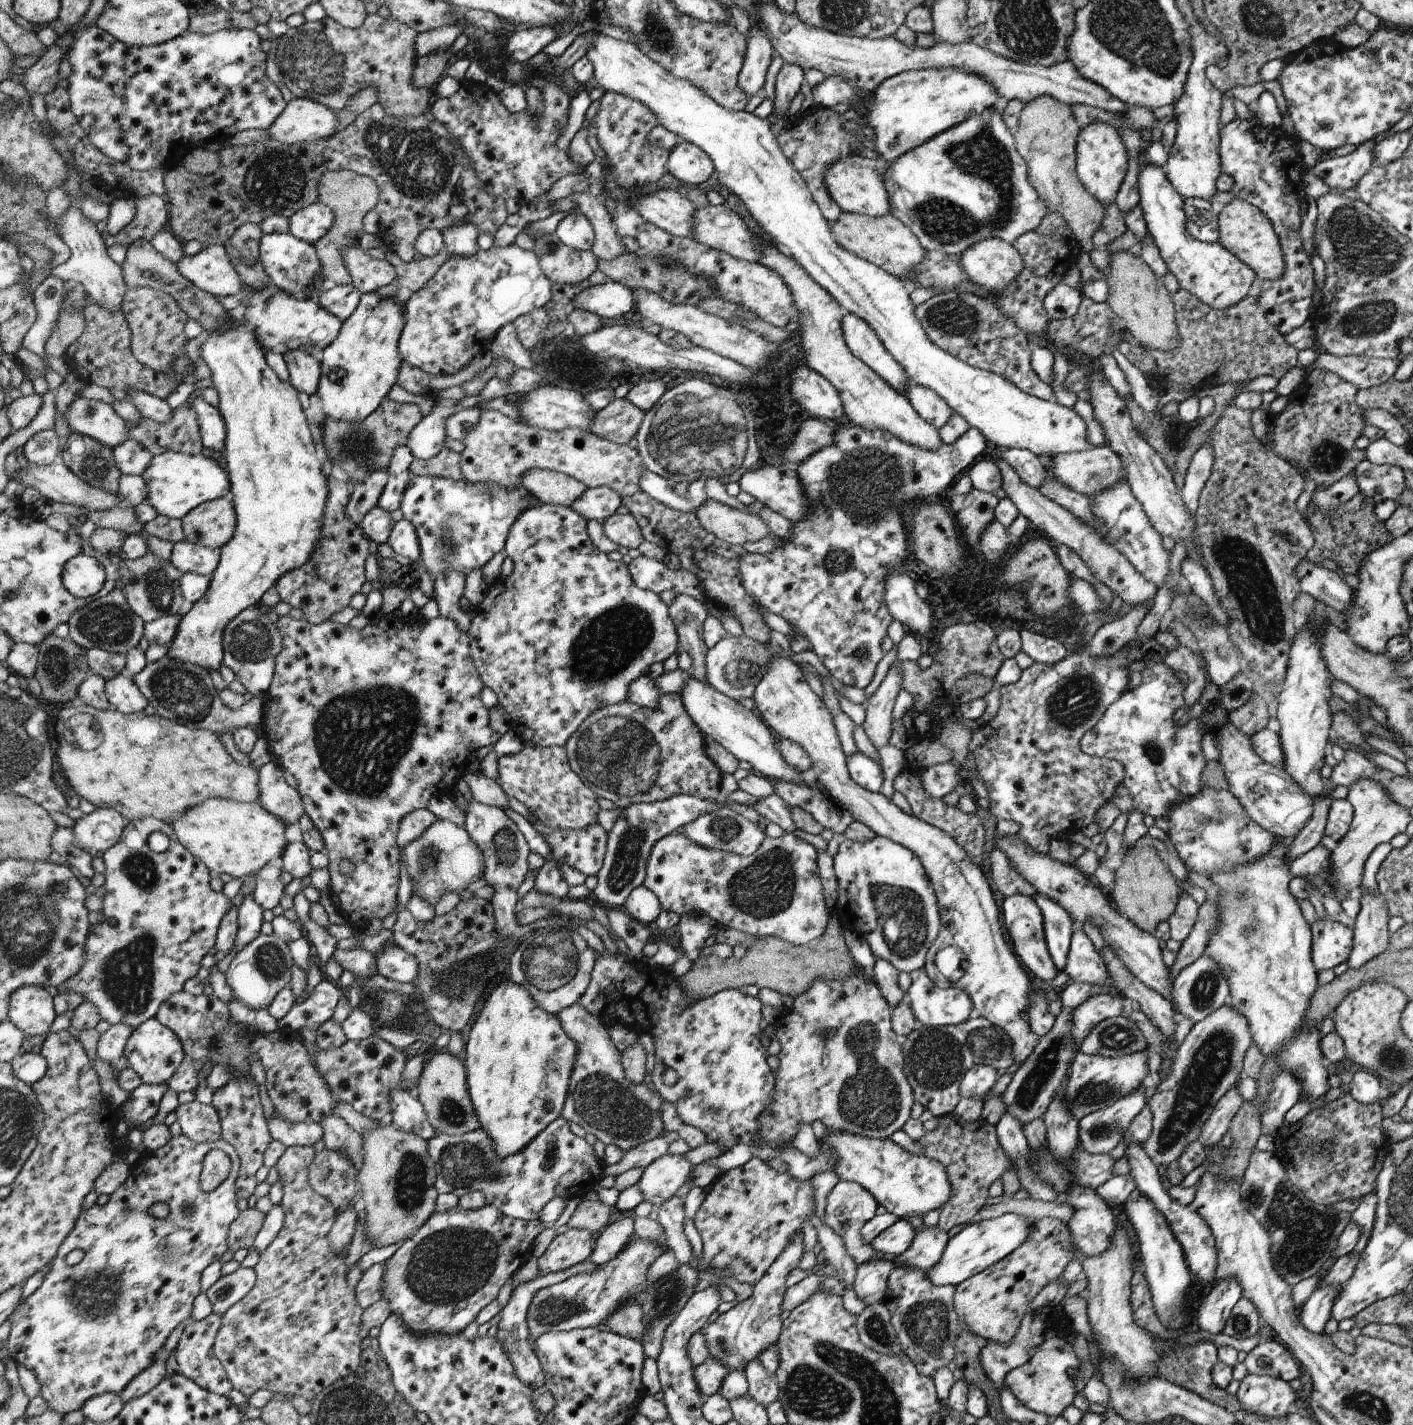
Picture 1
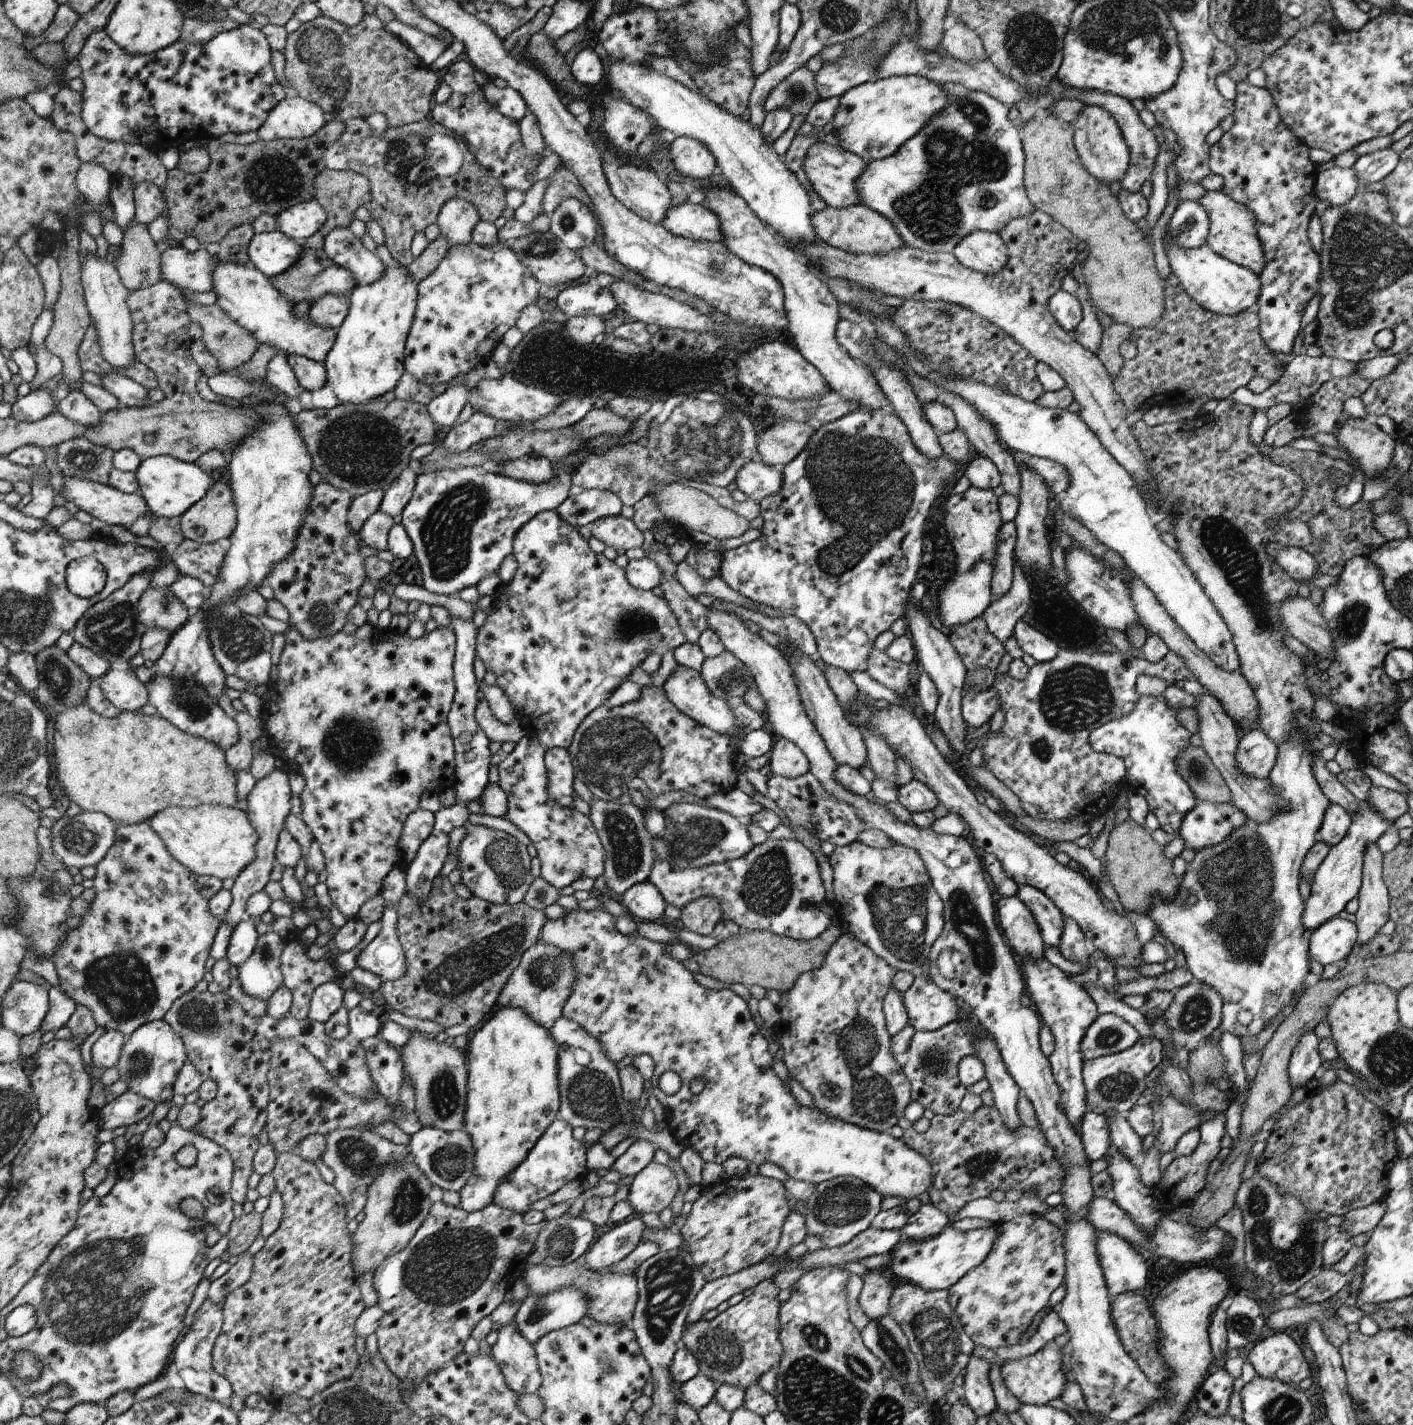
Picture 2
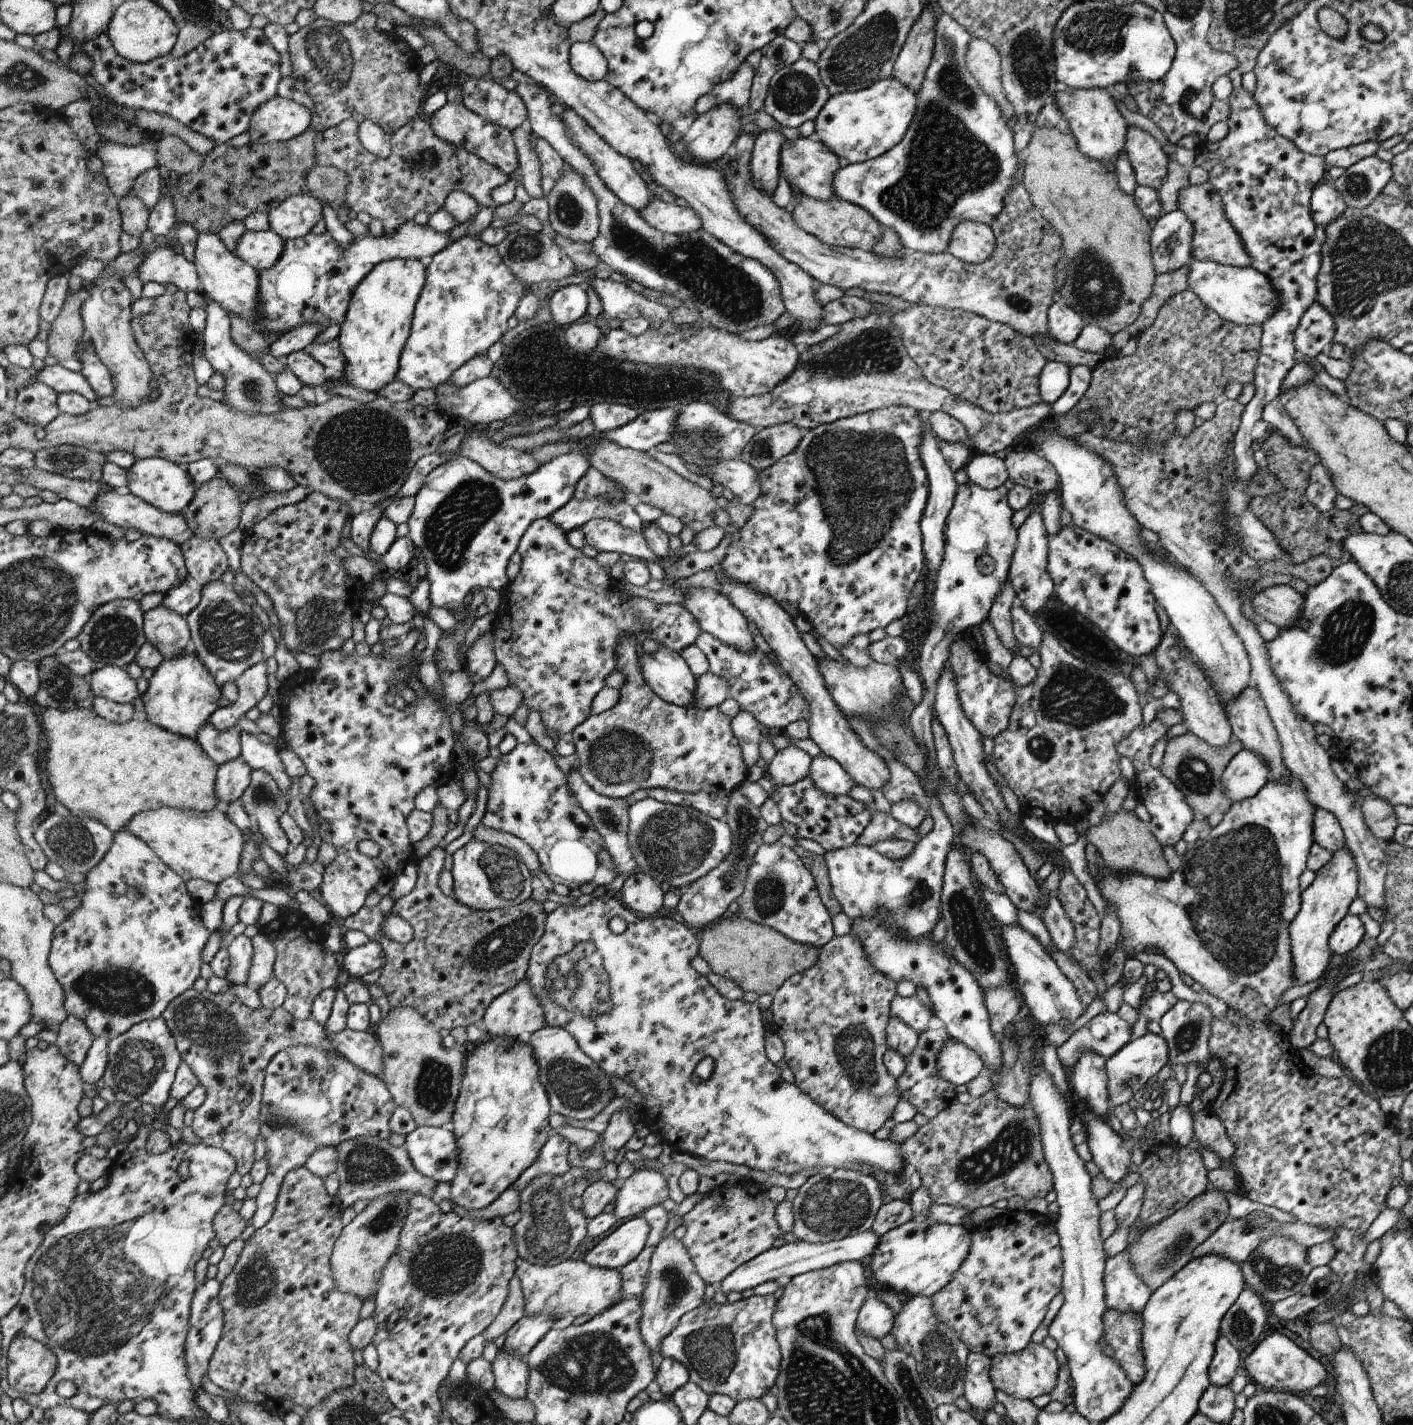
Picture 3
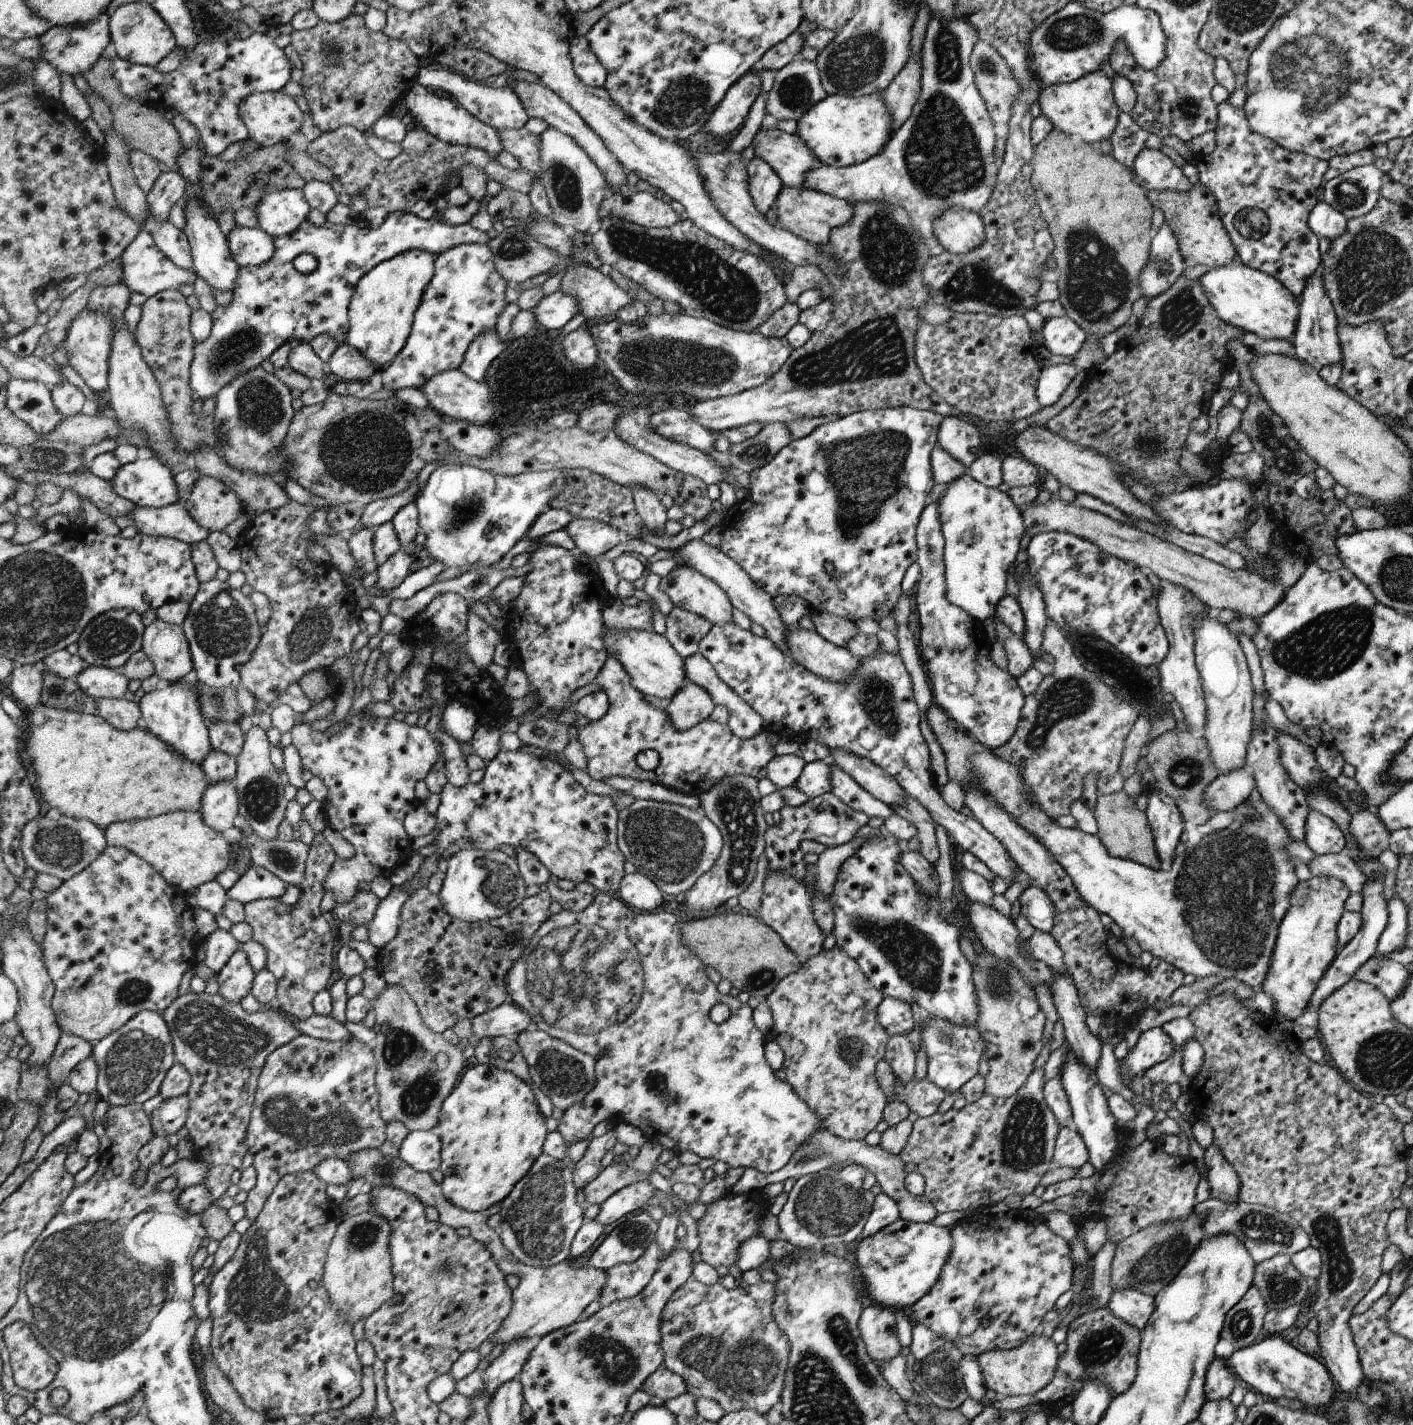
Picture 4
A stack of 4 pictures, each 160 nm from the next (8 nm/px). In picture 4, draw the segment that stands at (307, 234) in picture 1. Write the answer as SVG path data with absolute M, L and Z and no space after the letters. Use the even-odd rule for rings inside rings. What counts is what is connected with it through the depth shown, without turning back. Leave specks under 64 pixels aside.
M302 189L274 191L254 210L257 227L273 238L294 233L307 220L310 207Z

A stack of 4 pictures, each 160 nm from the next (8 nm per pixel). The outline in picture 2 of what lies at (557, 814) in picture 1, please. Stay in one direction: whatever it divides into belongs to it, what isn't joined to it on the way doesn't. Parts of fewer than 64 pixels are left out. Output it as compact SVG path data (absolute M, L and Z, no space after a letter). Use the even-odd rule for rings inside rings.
M562 747L546 749L546 767L548 779L548 792L551 797L565 807L573 807L572 795L576 794L572 788L575 778L574 761L571 753Z

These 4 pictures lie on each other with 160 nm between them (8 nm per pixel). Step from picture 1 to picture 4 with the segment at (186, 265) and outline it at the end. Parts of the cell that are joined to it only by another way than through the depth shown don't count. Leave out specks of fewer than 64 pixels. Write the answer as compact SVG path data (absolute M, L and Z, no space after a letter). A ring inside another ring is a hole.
M145 230L138 232L138 236L126 246L118 260L121 261L122 266L120 283L131 288L133 293L142 293L147 298L166 289L177 289L180 284L194 283L198 278L196 272L180 268L164 255L151 233Z

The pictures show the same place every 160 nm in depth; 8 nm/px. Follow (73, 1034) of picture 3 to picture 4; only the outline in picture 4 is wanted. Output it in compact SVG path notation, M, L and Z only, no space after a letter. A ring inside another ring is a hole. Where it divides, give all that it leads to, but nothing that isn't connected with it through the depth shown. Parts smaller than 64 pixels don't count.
M62 1033L55 1052L47 1064L50 1070L50 1078L54 1082L53 1090L56 1091L66 1083L71 1070L83 1060L86 1060L92 1052L92 1045L82 1037Z

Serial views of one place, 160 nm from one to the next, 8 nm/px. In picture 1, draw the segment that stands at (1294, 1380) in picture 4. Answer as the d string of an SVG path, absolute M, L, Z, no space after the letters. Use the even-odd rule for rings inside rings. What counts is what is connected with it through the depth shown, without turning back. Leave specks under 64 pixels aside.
M1272 1338L1261 1341L1248 1352L1244 1364L1248 1373L1270 1375L1288 1382L1302 1373L1302 1367L1288 1348Z

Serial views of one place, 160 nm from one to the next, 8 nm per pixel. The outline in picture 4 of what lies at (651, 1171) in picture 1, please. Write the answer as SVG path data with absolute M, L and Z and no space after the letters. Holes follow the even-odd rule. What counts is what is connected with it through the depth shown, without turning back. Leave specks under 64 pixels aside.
M649 1180L628 1185L607 1198L599 1206L600 1212L593 1220L599 1222L602 1226L608 1226L608 1224L616 1222L618 1218L622 1218L622 1216L626 1216L634 1210L645 1208L647 1200L655 1196L655 1191L656 1188Z

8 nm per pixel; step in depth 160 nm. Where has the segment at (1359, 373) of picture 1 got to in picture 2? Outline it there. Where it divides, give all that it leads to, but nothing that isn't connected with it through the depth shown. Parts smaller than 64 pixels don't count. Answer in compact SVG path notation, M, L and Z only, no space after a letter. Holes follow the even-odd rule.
M1322 353L1319 356L1311 357L1310 355L1296 355L1291 357L1288 364L1286 364L1280 378L1271 384L1264 392L1252 392L1247 386L1237 388L1232 394L1231 398L1237 403L1251 406L1255 411L1266 410L1271 406L1276 406L1280 402L1289 402L1296 405L1302 401L1306 401L1322 386L1326 381L1347 377L1355 374L1357 364L1350 361L1343 361L1340 359L1333 359Z

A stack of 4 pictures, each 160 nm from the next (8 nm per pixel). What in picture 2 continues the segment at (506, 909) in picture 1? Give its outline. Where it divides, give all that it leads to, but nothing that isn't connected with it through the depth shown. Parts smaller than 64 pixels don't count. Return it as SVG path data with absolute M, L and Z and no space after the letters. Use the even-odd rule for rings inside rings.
M484 825L468 826L465 839L459 844L461 883L468 888L472 897L495 905L518 904L525 896L535 878L530 873L529 850L514 836Z

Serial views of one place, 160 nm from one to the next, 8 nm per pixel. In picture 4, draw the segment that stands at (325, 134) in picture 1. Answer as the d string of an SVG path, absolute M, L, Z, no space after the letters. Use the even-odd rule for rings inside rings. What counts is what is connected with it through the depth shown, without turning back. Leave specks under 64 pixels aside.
M268 91L256 93L242 100L239 116L247 125L250 140L260 147L269 147L276 143L288 142L289 136L300 130L304 113L297 105L295 97L282 91Z

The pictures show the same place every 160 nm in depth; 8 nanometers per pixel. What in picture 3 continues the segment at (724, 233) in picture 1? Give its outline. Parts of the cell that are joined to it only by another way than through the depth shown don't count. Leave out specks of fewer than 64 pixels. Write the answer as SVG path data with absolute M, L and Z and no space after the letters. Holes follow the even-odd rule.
M658 197L638 212L649 225L663 233L680 236L702 228L702 221L692 207L664 202Z

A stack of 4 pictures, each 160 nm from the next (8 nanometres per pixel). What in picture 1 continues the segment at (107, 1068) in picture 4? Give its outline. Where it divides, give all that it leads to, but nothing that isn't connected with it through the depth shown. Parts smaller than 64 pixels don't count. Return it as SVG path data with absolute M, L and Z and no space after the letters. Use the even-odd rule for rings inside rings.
M156 1017L148 1019L132 1031L123 1055L126 1056L128 1068L132 1068L142 1082L149 1085L166 1085L186 1058L182 1041L172 1029L163 1025Z

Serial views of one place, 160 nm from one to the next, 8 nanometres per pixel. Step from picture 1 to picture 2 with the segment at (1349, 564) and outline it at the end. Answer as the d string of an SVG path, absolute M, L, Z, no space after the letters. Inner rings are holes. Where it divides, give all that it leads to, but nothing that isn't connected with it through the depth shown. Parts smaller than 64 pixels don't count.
M1284 445L1272 451L1270 460L1274 464L1293 470L1304 481L1302 498L1291 512L1285 514L1285 520L1302 521L1308 525L1313 541L1303 549L1315 558L1321 574L1338 576L1343 572L1347 560L1356 556L1366 557L1372 549L1378 548L1386 541L1386 538L1373 527L1375 515L1369 509L1372 502L1360 500L1347 509L1337 505L1334 498L1336 488L1324 471L1326 462L1330 460L1327 455L1317 451L1299 451Z

